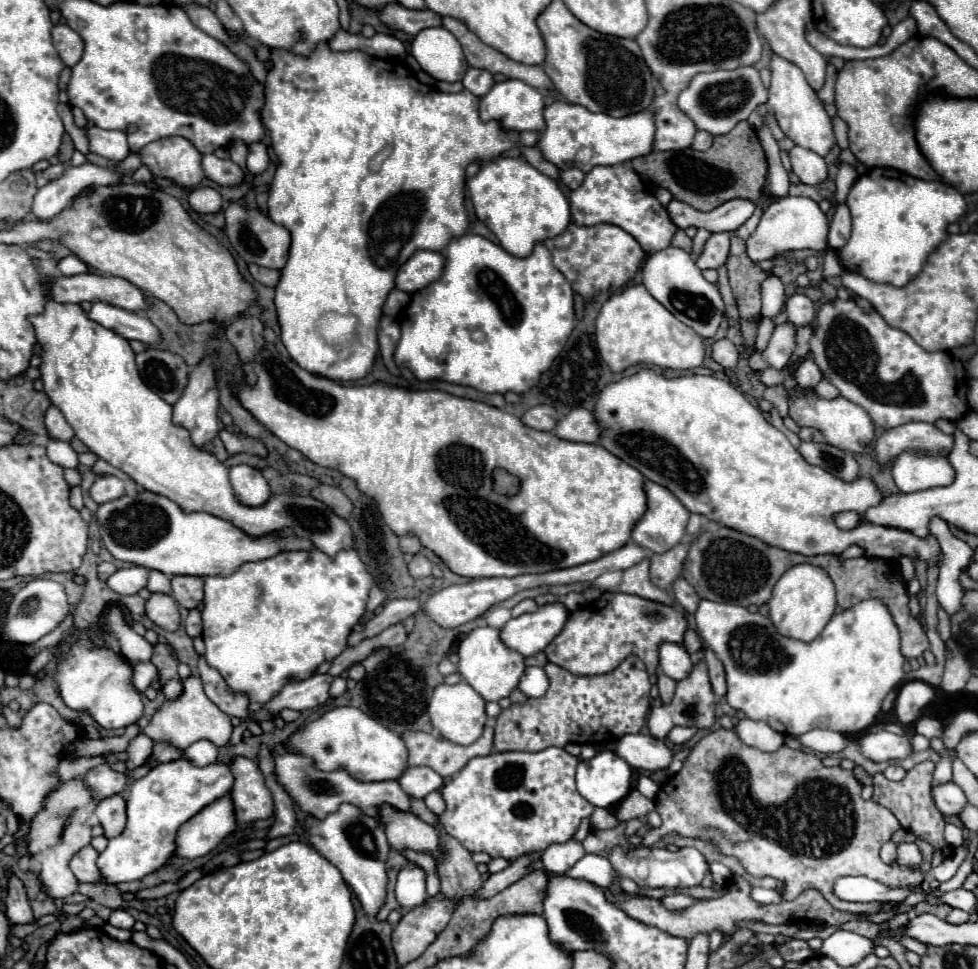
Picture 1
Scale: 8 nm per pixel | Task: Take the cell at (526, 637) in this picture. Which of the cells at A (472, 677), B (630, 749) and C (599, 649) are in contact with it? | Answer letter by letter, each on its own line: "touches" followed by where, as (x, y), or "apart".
A: touches (508, 645)
B: apart
C: touches (559, 632)

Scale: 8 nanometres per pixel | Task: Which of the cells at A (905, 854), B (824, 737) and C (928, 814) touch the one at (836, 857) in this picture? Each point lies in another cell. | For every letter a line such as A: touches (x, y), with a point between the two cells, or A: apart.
A: touches (920, 861)
B: touches (812, 751)
C: touches (889, 811)

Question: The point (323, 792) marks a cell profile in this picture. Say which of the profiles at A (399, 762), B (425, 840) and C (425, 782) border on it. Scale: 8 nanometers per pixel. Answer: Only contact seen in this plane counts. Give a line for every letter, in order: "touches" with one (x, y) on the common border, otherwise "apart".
A: touches (340, 769)
B: touches (393, 807)
C: touches (403, 790)

